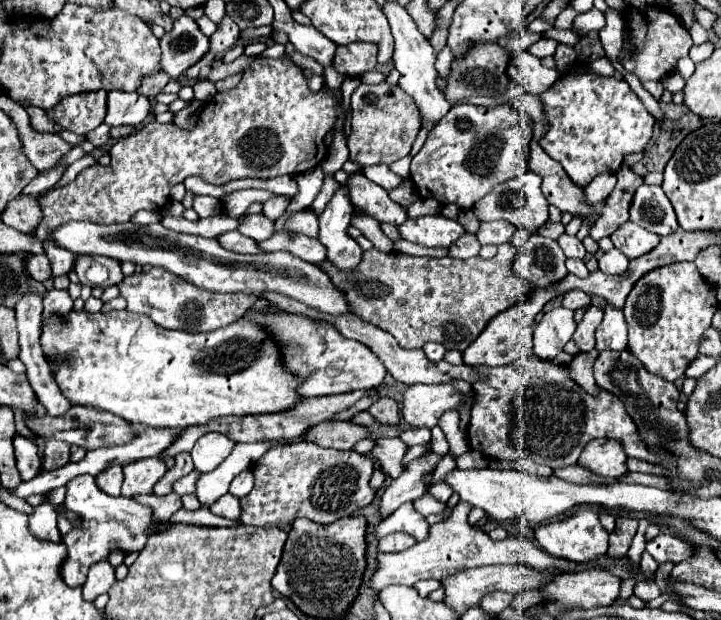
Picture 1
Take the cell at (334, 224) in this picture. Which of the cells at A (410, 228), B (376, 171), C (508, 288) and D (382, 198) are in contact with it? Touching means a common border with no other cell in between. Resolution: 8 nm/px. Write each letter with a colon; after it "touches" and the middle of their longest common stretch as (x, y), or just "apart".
A: apart
B: apart
C: touches (342, 268)
D: touches (350, 195)

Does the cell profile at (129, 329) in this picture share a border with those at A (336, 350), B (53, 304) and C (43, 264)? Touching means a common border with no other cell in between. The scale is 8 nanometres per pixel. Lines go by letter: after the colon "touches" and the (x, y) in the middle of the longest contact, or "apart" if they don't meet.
A: touches (281, 353)
B: touches (59, 316)
C: apart

